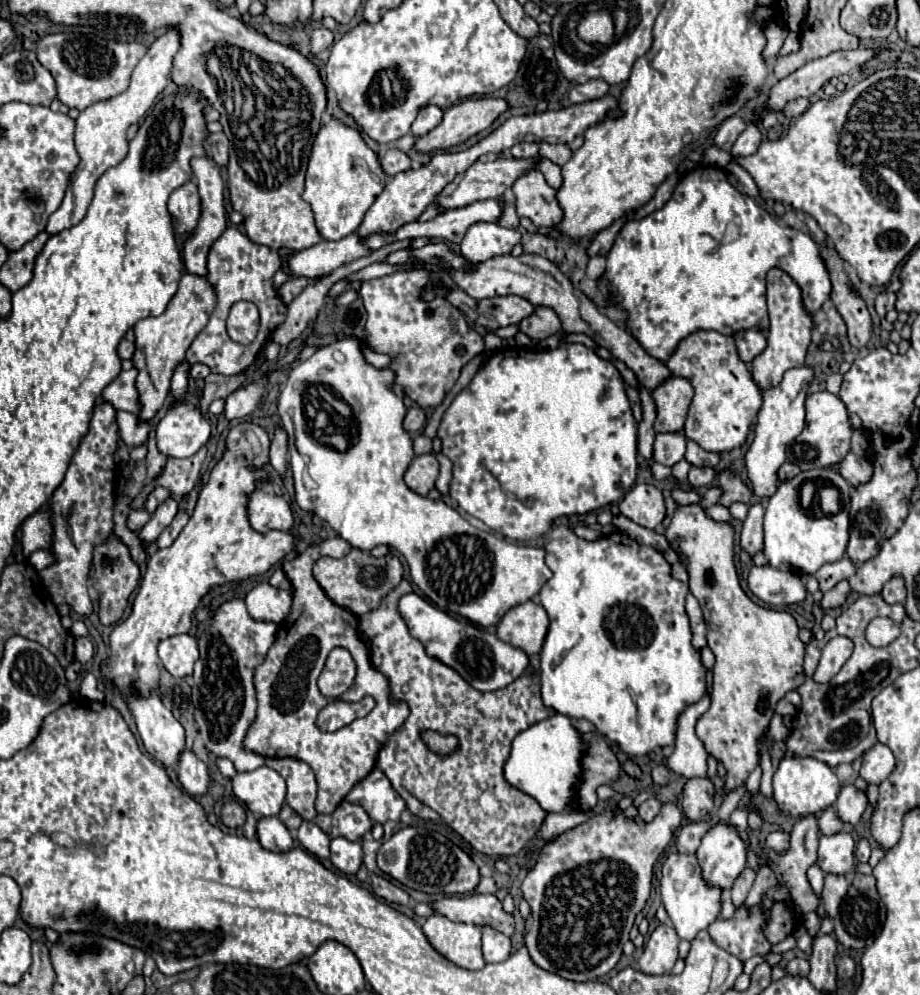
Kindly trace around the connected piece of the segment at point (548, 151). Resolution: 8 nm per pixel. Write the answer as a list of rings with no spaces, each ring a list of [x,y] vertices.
[[[543,142],[539,148],[541,148],[539,154],[543,158],[549,158],[551,162],[555,162],[557,166],[563,166],[573,156],[573,152],[567,144],[547,144],[547,142]]]

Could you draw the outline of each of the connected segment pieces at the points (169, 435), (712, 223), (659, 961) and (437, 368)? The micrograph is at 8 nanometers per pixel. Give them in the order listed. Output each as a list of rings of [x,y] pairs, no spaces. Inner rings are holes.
[[[183,360],[177,364],[173,378],[171,378],[171,394],[173,394],[173,404],[169,406],[169,410],[165,412],[165,416],[157,422],[157,448],[165,454],[165,456],[173,456],[173,458],[189,458],[191,454],[195,454],[201,446],[205,446],[205,440],[211,438],[211,424],[209,420],[201,414],[199,406],[191,404],[187,400],[187,388],[189,388],[189,362]]]
[[[699,166],[689,172],[673,190],[673,196],[661,210],[651,212],[643,220],[629,220],[611,252],[607,254],[609,290],[621,296],[621,308],[627,312],[627,324],[637,342],[657,360],[665,362],[677,348],[679,340],[697,330],[717,330],[721,334],[735,334],[739,330],[761,326],[767,330],[765,304],[765,276],[771,268],[785,270],[803,290],[803,304],[809,314],[815,314],[825,300],[829,300],[831,280],[819,248],[811,236],[773,218],[753,198],[731,186],[727,172],[719,166]],[[729,222],[739,226],[739,238],[725,242],[725,228]]]
[[[657,926],[649,936],[645,950],[639,958],[639,970],[649,976],[669,974],[677,960],[677,944],[679,936],[671,926]]]
[[[413,268],[363,282],[359,288],[359,296],[367,310],[363,342],[371,350],[391,358],[387,368],[395,372],[393,386],[421,408],[437,408],[451,392],[461,368],[485,348],[483,336],[473,328],[465,330],[467,336],[455,330],[455,320],[461,316],[447,302],[447,288],[441,282],[435,288],[435,298],[423,300],[423,292],[429,284],[431,270]]]

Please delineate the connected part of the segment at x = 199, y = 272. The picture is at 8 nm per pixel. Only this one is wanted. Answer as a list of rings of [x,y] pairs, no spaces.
[[[209,156],[201,158],[191,158],[191,168],[193,168],[193,180],[199,188],[199,198],[201,198],[201,218],[191,234],[191,238],[185,242],[183,248],[183,260],[185,260],[185,270],[193,276],[207,276],[207,254],[213,246],[213,242],[225,232],[227,228],[227,218],[225,218],[225,206],[223,206],[223,178],[219,174],[219,166],[213,162]]]

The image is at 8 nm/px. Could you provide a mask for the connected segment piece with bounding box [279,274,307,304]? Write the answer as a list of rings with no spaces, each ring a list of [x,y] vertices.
[[[289,274],[289,280],[279,288],[279,296],[285,300],[285,304],[289,304],[305,286],[307,286],[307,280],[295,278],[295,276]]]

